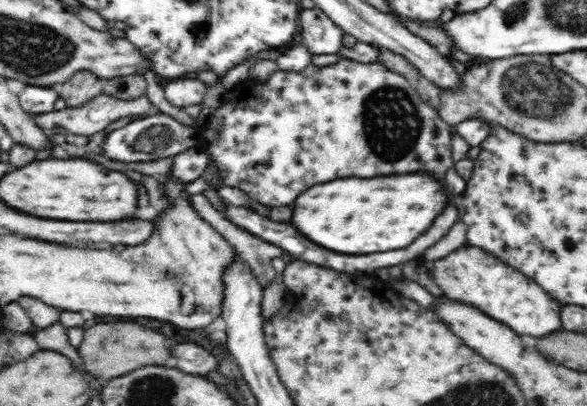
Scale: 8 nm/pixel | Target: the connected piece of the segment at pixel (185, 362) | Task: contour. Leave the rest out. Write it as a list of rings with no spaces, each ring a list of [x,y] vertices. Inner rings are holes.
[[[195,343],[177,344],[171,354],[175,358],[175,368],[189,374],[207,374],[218,365],[218,359],[211,352]]]

